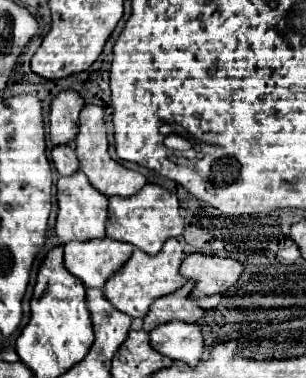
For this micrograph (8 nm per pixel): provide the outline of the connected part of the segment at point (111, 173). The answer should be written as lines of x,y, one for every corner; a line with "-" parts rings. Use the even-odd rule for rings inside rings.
84,105
80,111
80,123
78,123
78,135
76,135
76,155
80,169
86,173
88,181
104,195
120,195
120,197
130,197
138,193
144,185
146,179
138,171
126,169
118,161
114,161
108,153
108,139
106,139
106,127
104,127
104,111
98,105

